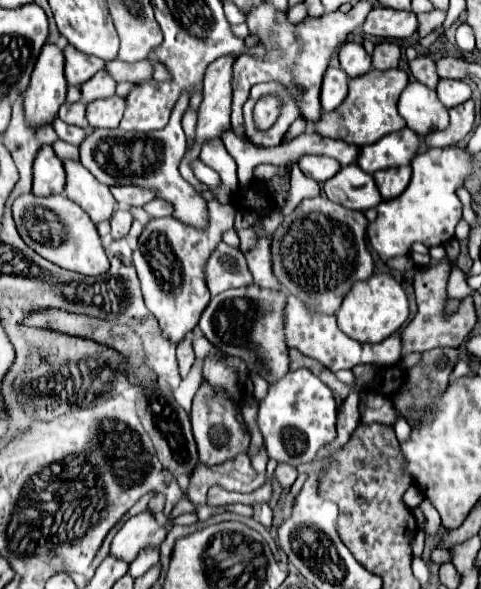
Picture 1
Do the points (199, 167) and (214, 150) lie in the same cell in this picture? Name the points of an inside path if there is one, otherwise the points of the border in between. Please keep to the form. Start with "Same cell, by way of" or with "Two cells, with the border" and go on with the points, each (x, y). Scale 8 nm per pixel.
Two cells, with the border (200, 159), (202, 162), (204, 162), (204, 164), (206, 164), (206, 166), (213, 168), (220, 175), (222, 185), (219, 188), (212, 189)

